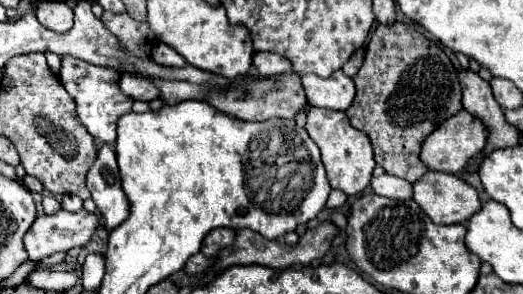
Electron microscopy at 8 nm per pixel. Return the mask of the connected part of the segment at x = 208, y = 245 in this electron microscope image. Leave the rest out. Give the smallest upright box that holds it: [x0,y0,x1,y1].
[200,228,236,258]

